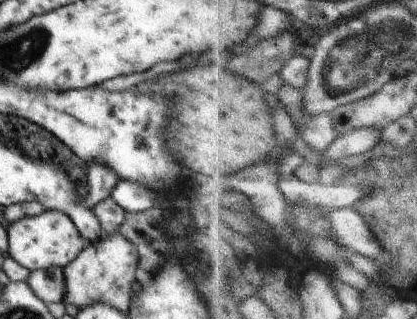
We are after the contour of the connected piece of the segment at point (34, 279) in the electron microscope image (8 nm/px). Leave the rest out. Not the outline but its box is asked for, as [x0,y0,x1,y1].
[27,267,65,303]

